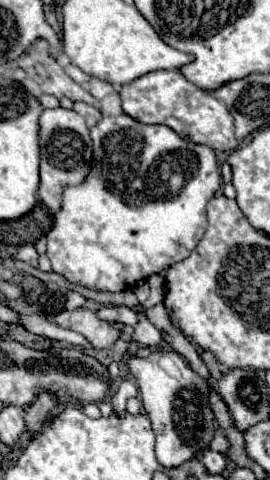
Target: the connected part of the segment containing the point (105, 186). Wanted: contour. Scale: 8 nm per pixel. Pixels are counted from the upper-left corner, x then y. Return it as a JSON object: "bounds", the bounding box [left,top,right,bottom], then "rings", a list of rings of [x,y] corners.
{"bounds":[46,114,220,292],"rings":[[[126,114],[104,116],[92,128],[92,142],[94,142],[92,168],[90,168],[84,184],[76,184],[76,186],[64,188],[62,208],[60,208],[60,212],[54,214],[52,228],[46,234],[46,240],[48,240],[46,256],[52,262],[52,270],[56,274],[64,276],[72,284],[80,284],[80,286],[86,286],[86,288],[98,290],[98,292],[122,292],[122,290],[134,288],[138,282],[150,278],[152,274],[160,274],[164,268],[170,268],[172,264],[176,264],[176,262],[180,262],[180,260],[184,260],[184,258],[190,256],[190,252],[196,248],[196,244],[202,240],[202,236],[204,236],[204,232],[208,228],[208,222],[206,222],[206,204],[216,194],[216,190],[220,188],[220,166],[216,162],[216,154],[214,154],[212,148],[200,146],[200,144],[194,144],[190,140],[180,138],[168,126],[146,126],[146,124],[140,124],[140,122],[132,120]]]}

